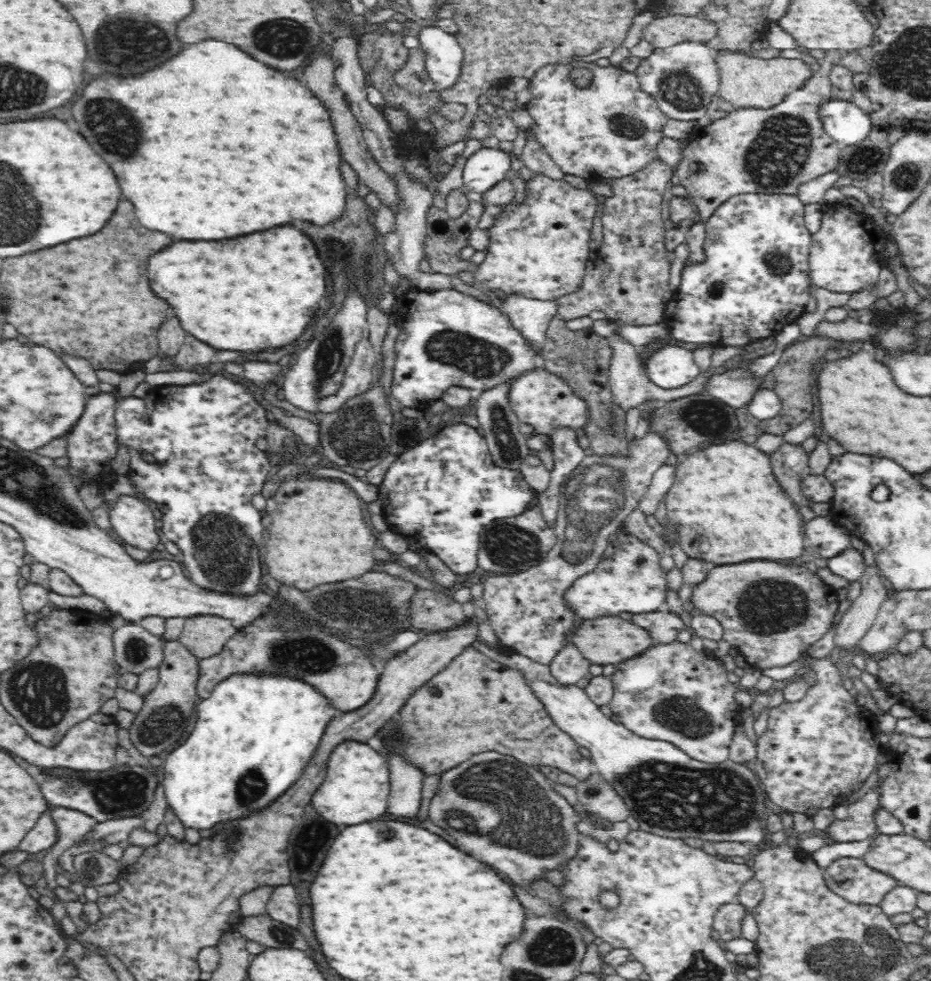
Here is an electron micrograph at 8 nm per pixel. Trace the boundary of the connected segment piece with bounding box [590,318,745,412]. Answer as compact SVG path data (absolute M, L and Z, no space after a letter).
M612 319L593 320L593 325L590 331L595 332L598 336L604 336L608 340L610 350L612 350L611 358L609 360L609 383L610 392L612 393L612 399L618 407L628 411L629 408L639 407L642 402L648 402L648 400L658 400L660 403L665 401L671 401L679 399L688 395L698 394L705 392L705 384L707 378L712 378L718 372L715 372L715 368L723 365L731 357L745 352L745 345L733 346L733 345L716 345L713 348L711 355L711 364L709 369L704 372L700 372L692 382L680 386L680 388L673 388L672 390L666 390L656 386L649 380L649 376L646 373L642 361L640 361L640 349L630 344L624 337L620 337L616 330L618 330L619 322L615 322Z

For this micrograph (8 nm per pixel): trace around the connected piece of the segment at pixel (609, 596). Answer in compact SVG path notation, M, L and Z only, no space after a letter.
M621 532L614 541L616 555L600 561L597 567L573 582L566 592L566 601L578 617L593 620L598 616L616 616L620 612L642 614L665 607L667 595L666 570L660 567L661 555L634 535Z

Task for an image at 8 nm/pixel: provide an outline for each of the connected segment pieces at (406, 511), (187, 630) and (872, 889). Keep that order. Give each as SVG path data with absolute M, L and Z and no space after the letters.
M464 423L445 426L440 434L397 456L384 480L377 485L385 522L409 542L418 542L436 554L455 574L470 574L478 568L479 534L484 525L500 518L518 516L530 508L538 492L523 478L521 470L500 468L493 462L486 439Z
M188 616L184 619L179 642L184 644L195 658L206 659L218 654L237 631L230 620L221 616Z
M840 857L823 870L823 876L832 892L858 905L880 905L888 892L902 885L870 868L863 858Z

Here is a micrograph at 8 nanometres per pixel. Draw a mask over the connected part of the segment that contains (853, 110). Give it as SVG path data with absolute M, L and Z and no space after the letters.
M832 98L822 106L825 131L841 147L850 147L866 140L873 127L869 114L855 103Z

